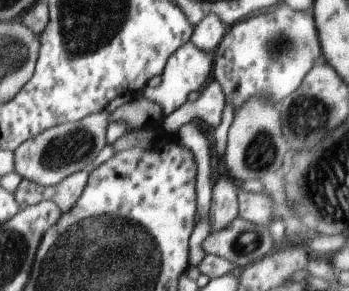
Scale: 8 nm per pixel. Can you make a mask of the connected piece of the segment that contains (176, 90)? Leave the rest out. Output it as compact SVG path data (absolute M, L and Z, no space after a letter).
M191 40L181 45L171 57L167 57L163 72L159 75L160 82L156 87L146 85L143 89L133 94L132 98L146 98L163 110L163 116L171 114L174 110L186 106L186 101L191 92L199 91L210 79L212 68L212 55L209 52L201 52L201 49L191 44Z

